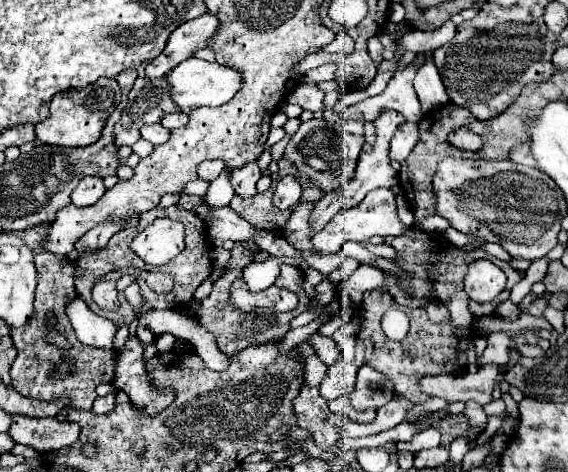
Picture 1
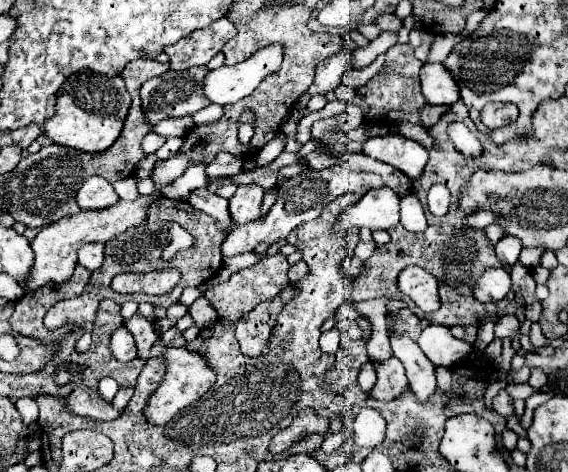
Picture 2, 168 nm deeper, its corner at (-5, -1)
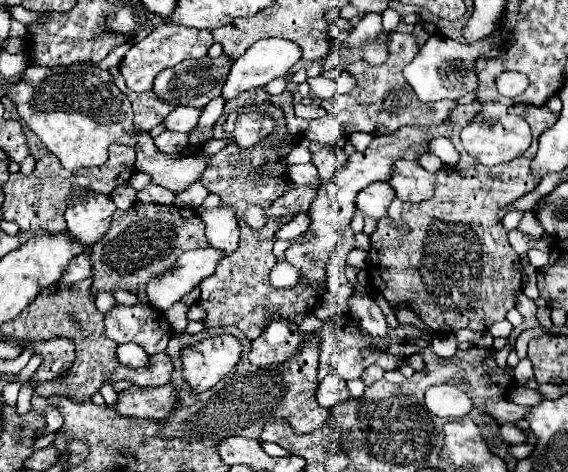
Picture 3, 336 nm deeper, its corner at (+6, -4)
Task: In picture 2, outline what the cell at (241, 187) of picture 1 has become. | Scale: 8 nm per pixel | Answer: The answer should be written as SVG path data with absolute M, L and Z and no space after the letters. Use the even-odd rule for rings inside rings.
M257 184L237 186L237 192L229 198L229 212L235 224L245 224L247 220L257 220L261 216L261 202L265 190Z

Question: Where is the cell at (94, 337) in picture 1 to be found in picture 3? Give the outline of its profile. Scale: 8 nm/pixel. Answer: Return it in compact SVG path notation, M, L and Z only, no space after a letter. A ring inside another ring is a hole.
M126 343L118 347L118 359L122 365L132 367L132 369L140 369L148 365L148 353L136 345L136 343Z

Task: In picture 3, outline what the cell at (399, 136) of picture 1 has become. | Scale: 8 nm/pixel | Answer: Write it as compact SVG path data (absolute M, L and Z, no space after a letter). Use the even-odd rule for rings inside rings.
M396 163L388 183L394 187L400 201L420 203L434 197L436 179L418 163Z

